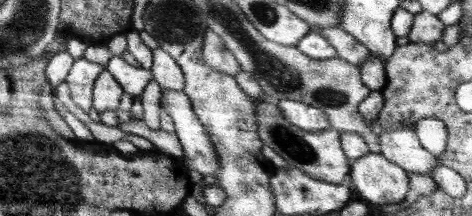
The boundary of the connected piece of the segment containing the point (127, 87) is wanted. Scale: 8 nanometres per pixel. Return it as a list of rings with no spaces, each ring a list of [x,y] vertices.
[[[112,56],[105,65],[105,69],[122,84],[124,93],[137,98],[143,93],[143,90],[153,77],[150,69],[127,63],[121,56]]]

